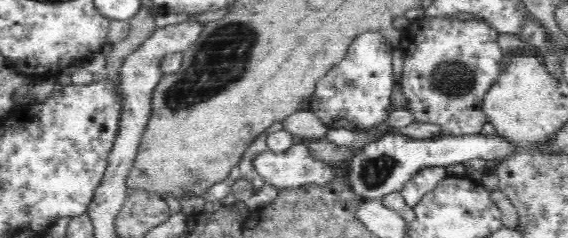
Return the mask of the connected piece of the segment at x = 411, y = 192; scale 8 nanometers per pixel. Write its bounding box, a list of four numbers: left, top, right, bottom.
[400,167,445,208]

